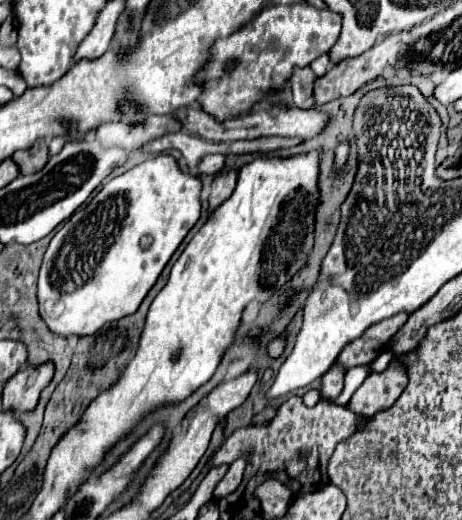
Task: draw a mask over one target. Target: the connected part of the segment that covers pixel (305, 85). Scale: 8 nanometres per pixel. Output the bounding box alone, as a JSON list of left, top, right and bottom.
[290,69,314,109]

